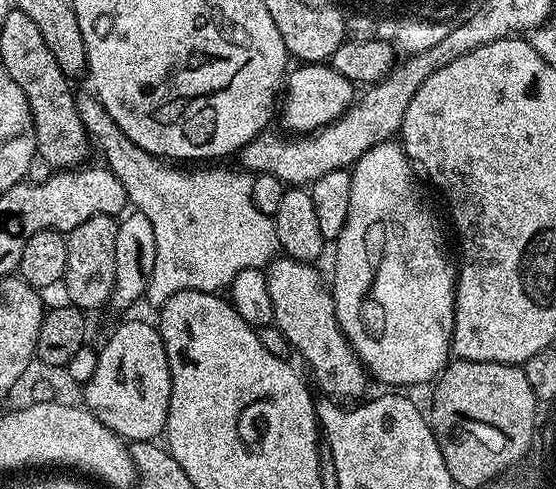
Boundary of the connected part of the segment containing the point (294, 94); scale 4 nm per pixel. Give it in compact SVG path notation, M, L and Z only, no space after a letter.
M329 63L296 64L285 77L285 92L281 97L282 128L288 134L302 135L316 133L321 127L331 125L355 102L355 89L356 82L345 79L345 75L341 75Z

